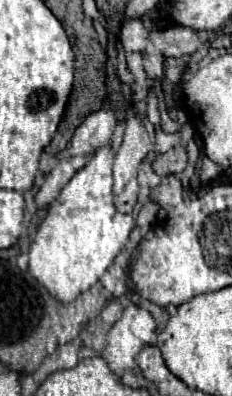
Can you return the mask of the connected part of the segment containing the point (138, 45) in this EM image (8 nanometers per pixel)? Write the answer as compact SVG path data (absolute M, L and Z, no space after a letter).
M124 19L120 29L120 43L124 51L138 51L144 53L148 45L148 31L142 19Z

